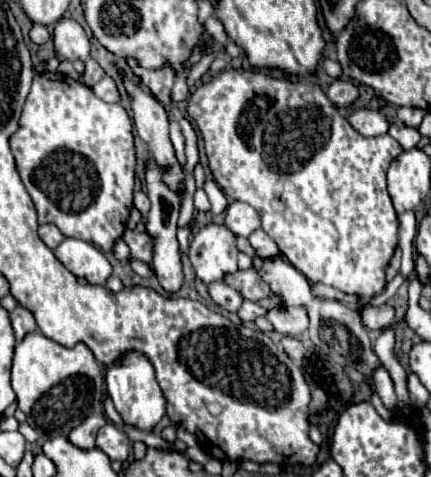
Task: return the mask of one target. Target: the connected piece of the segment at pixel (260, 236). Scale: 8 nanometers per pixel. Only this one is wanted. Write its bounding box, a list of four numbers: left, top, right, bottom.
[249,229,279,259]

